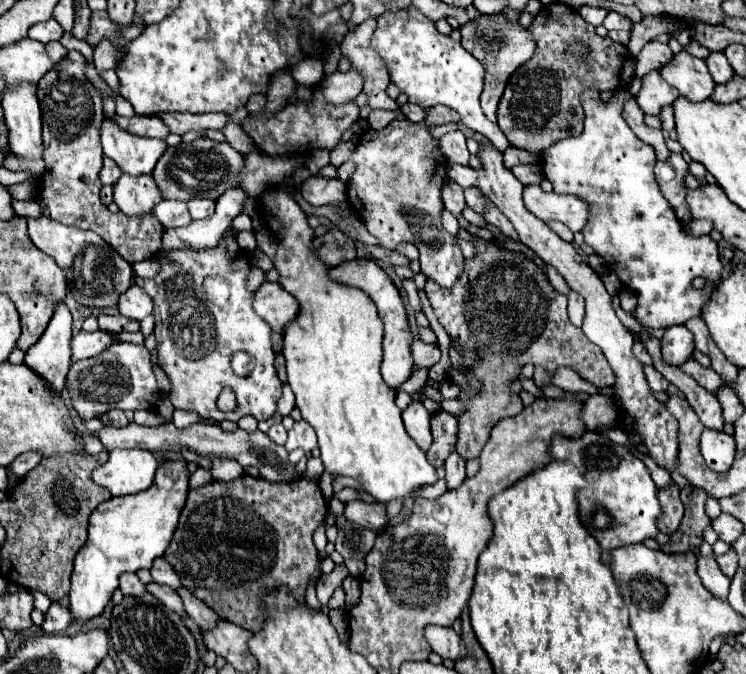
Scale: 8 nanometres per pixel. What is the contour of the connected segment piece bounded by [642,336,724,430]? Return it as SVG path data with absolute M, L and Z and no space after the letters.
M654 336L642 338L642 342L644 342L648 354L652 356L654 368L686 396L686 400L690 402L690 406L694 408L694 412L698 414L702 424L710 430L722 430L724 420L722 420L722 408L720 408L716 394L710 394L708 390L704 390L692 376L684 374L682 370L672 370L672 366L666 364L660 356L660 340L658 338L654 338Z

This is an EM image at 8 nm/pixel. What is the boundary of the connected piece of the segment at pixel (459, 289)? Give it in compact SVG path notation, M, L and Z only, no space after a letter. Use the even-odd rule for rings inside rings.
M482 238L476 242L476 250L476 256L466 260L464 274L450 290L438 288L434 282L426 282L424 288L438 322L456 338L454 346L466 344L480 356L480 362L472 366L472 372L476 380L482 382L484 390L474 390L462 374L450 370L450 380L466 388L466 392L458 396L468 410L458 416L460 432L456 444L456 452L464 460L480 456L496 422L522 412L522 400L518 394L510 392L508 384L518 378L520 368L526 362L536 366L534 382L538 388L550 384L552 374L560 366L576 370L584 380L598 388L614 384L614 370L602 350L592 344L580 328L570 324L566 296L550 286L538 264Z

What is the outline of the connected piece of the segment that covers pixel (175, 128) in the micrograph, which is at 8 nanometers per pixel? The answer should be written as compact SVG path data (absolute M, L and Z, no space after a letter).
M174 112L174 114L158 114L164 124L170 128L170 132L184 136L190 130L222 130L232 116L224 114L188 114L188 112Z

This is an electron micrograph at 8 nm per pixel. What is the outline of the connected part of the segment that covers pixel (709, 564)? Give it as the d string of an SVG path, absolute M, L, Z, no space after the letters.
M714 554L710 556L698 556L698 576L702 578L702 584L706 588L710 588L712 594L726 598L728 596L728 586L730 586L730 578L726 578L718 566L718 562L714 560Z

